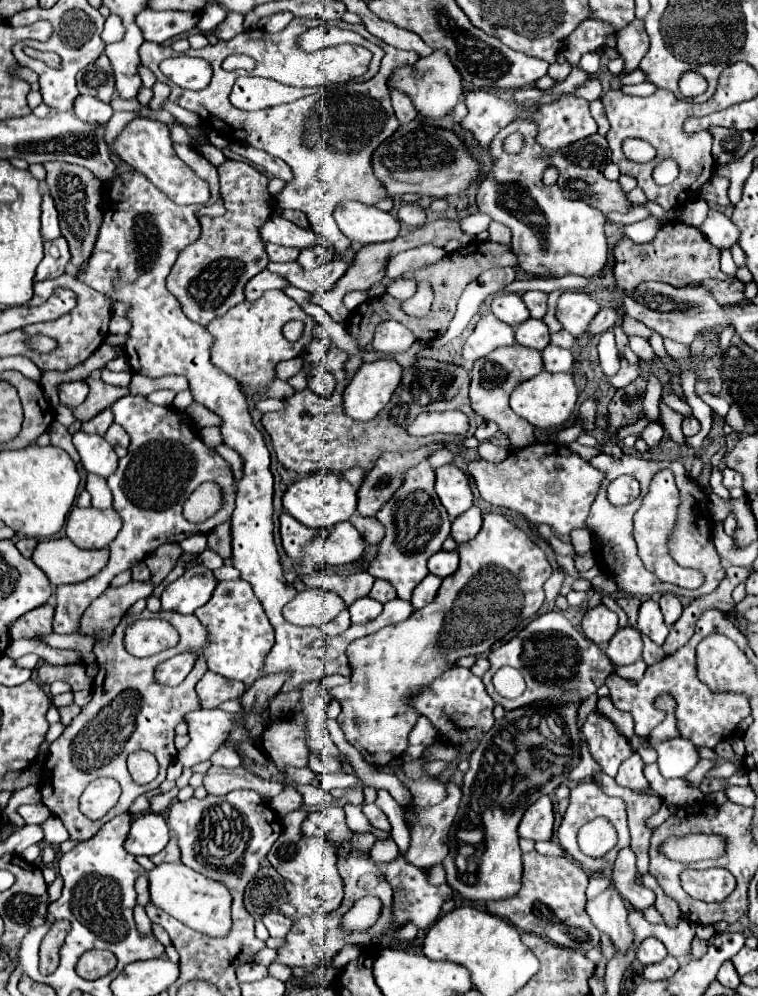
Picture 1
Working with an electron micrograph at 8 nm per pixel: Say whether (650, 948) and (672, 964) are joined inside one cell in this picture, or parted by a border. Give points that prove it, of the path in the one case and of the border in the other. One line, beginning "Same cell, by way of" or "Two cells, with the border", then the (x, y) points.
Two cells, with the border (644, 967), (649, 966), (650, 964), (657, 964), (658, 962), (662, 962), (662, 960), (664, 960), (664, 958), (666, 958), (666, 956), (669, 955)

